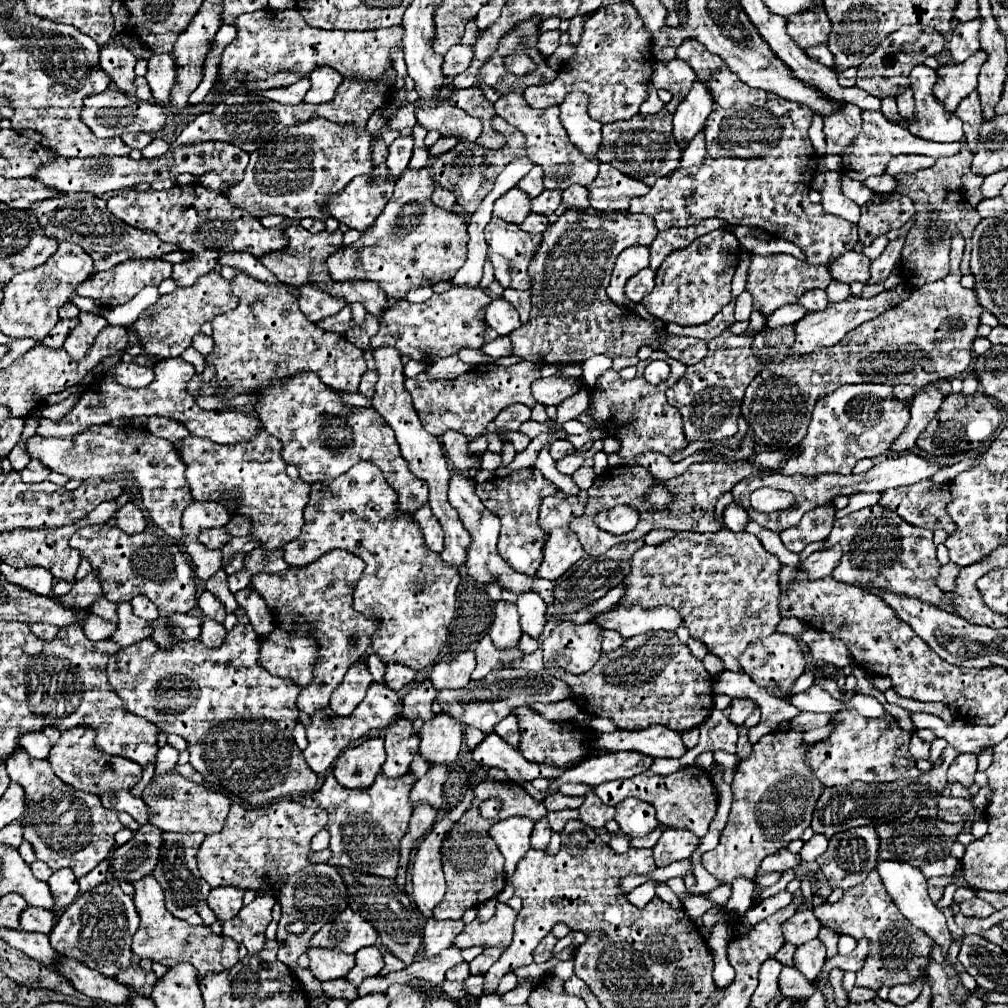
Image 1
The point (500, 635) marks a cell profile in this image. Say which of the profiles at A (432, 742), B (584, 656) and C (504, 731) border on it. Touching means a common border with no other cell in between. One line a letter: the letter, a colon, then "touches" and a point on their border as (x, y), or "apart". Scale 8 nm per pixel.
A: apart
B: apart
C: apart

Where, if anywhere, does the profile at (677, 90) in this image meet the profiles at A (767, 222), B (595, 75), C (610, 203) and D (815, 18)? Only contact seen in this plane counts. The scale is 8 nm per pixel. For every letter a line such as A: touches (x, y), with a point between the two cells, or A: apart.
A: touches (689, 66)
B: touches (652, 72)
C: apart
D: apart

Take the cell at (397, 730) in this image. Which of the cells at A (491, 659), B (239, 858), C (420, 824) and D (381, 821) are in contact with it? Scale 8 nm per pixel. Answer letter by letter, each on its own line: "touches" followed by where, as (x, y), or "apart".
A: apart
B: apart
C: apart
D: touches (393, 777)

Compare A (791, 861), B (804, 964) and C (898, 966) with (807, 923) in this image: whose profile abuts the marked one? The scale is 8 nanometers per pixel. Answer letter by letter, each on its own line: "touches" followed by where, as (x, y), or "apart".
A: apart
B: touches (806, 941)
C: touches (816, 918)

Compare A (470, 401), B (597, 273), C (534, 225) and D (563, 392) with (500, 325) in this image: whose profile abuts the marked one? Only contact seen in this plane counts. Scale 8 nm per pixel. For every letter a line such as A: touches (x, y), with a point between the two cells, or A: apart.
A: apart
B: touches (514, 329)
C: apart
D: apart

